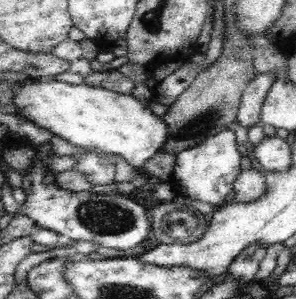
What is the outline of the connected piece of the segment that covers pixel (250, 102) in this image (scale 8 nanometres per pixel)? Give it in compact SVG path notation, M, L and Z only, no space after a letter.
M277 71L257 73L244 86L235 122L241 124L247 130L261 122L260 110L267 91L275 80L275 73Z

